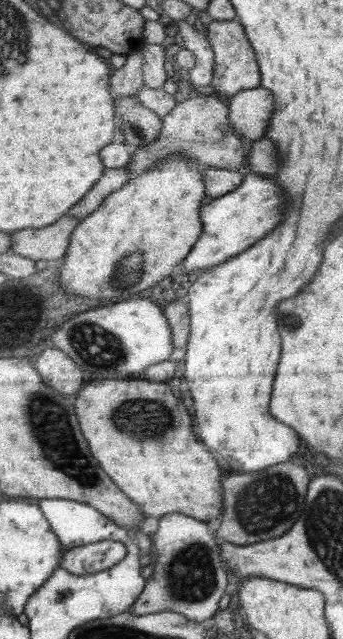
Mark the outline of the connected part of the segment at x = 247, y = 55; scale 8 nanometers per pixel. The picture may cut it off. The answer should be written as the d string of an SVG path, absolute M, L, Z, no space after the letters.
M211 21L206 38L214 54L214 74L210 85L215 89L216 96L228 100L238 91L260 86L261 74L255 53L244 32L244 27L238 21Z

